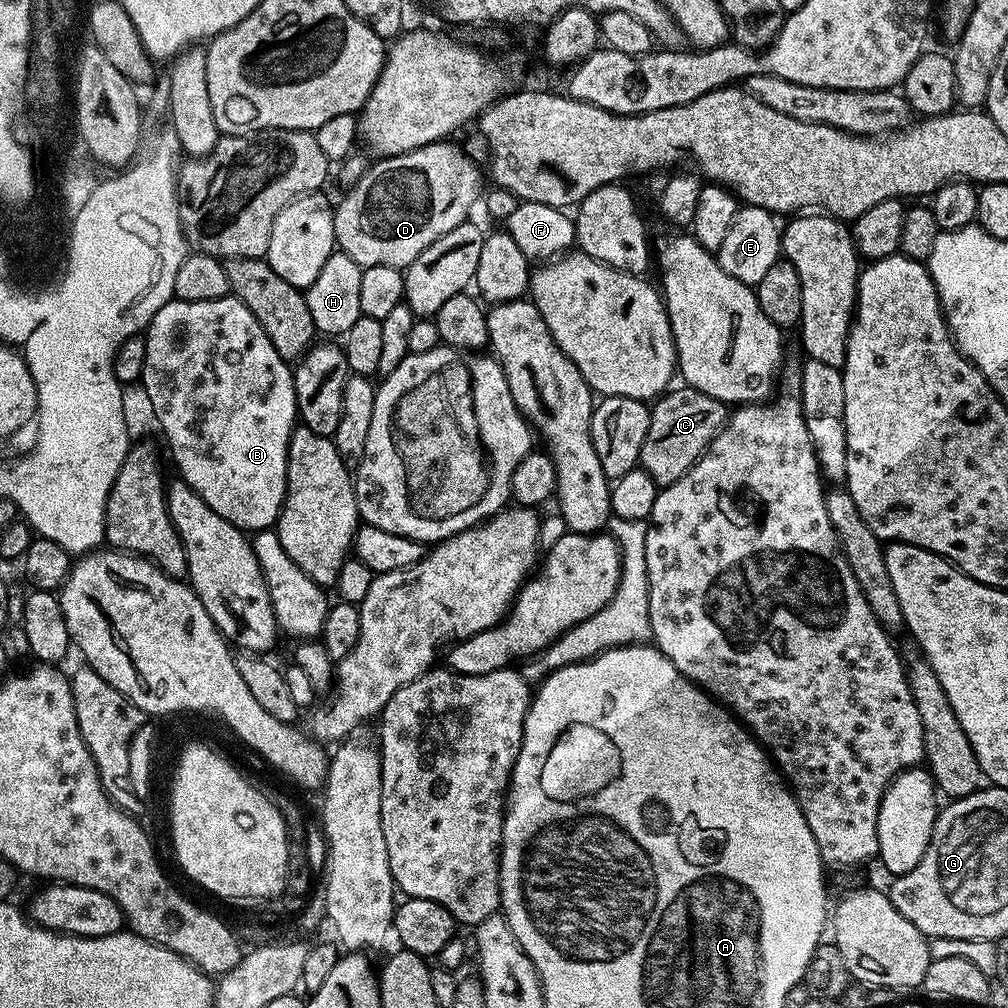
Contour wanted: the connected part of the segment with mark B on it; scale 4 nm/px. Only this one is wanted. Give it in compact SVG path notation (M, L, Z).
M233 294L220 296L217 300L169 300L158 314L148 324L145 342L145 364L141 372L139 383L144 384L144 392L148 395L148 404L168 439L168 448L176 459L176 468L179 479L185 480L191 486L192 491L198 493L202 502L214 510L214 514L222 514L226 522L230 522L235 528L241 530L268 530L275 525L280 516L280 507L284 505L284 495L288 485L288 443L293 428L298 424L296 410L296 395L294 394L294 382L292 381L293 369L289 361L279 356L278 350L270 342L266 330L259 325L258 319L246 308L246 306Z

